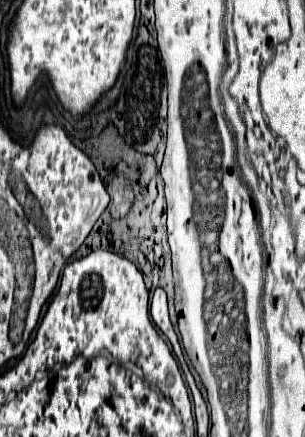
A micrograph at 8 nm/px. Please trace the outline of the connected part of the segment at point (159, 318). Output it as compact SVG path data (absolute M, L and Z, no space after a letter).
M157 288L153 292L153 300L151 300L151 318L153 322L157 324L157 328L167 336L167 340L171 342L173 346L173 352L175 356L183 356L183 350L179 346L179 340L177 340L177 334L173 330L173 324L169 320L169 310L167 310L167 294L163 288Z

